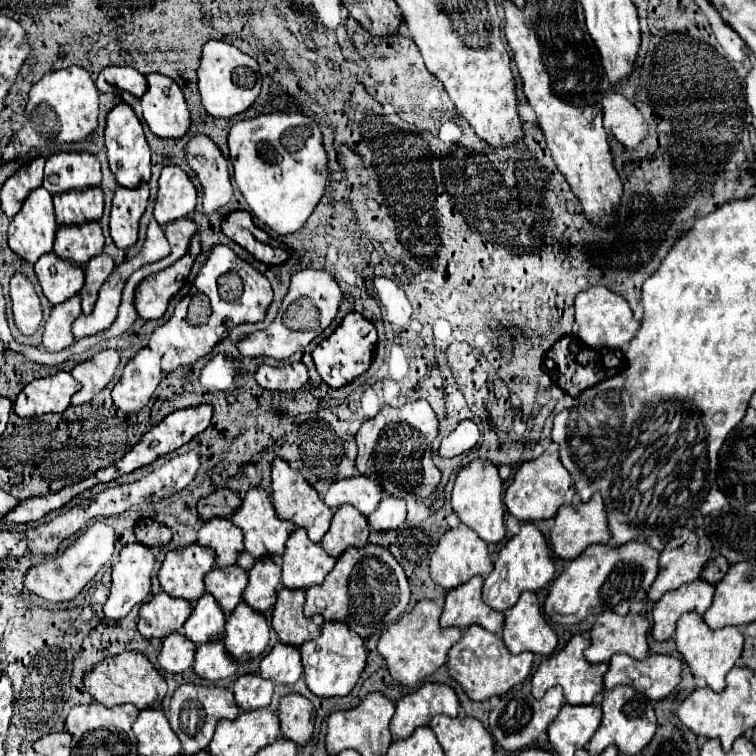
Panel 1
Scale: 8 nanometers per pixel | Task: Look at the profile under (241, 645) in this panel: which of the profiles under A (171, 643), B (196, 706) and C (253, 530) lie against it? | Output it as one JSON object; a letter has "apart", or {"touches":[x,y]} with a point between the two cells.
{"A":"apart","B":"apart","C":"apart"}

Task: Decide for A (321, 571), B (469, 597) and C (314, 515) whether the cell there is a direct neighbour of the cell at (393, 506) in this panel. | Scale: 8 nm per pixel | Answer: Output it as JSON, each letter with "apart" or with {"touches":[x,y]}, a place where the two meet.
{"A":"apart","B":"apart","C":"apart"}

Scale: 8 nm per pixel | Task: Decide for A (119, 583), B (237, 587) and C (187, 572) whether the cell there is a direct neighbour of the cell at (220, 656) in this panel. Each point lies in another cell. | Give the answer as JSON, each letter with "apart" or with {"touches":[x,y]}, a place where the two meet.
{"A":"apart","B":"apart","C":"apart"}

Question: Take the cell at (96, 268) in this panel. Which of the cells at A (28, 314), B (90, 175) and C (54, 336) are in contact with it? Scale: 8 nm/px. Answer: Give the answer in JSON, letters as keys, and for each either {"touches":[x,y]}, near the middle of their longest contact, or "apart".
{"A":"apart","B":"apart","C":{"touches":[80,304]}}

